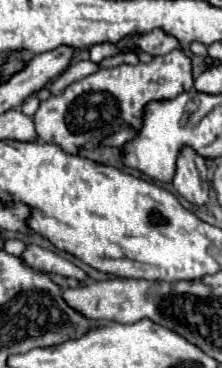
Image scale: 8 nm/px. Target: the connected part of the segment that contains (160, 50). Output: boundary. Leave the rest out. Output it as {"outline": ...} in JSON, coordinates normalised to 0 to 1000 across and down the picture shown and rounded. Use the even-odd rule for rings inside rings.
{"outline":[[[667,87],[667,98],[631,98],[613,109],[613,125],[622,136],[667,141],[676,152],[721,152],[793,136],[811,120],[793,120],[775,98],[739,98],[739,87]]]}

